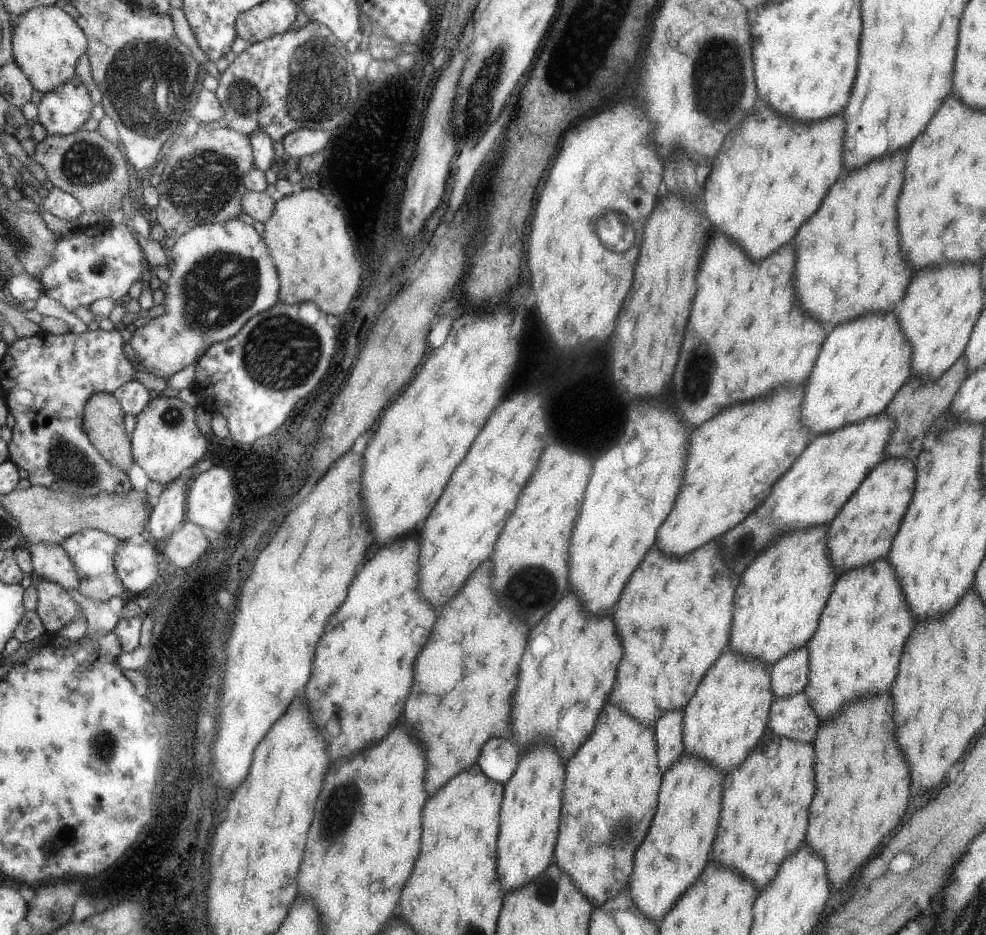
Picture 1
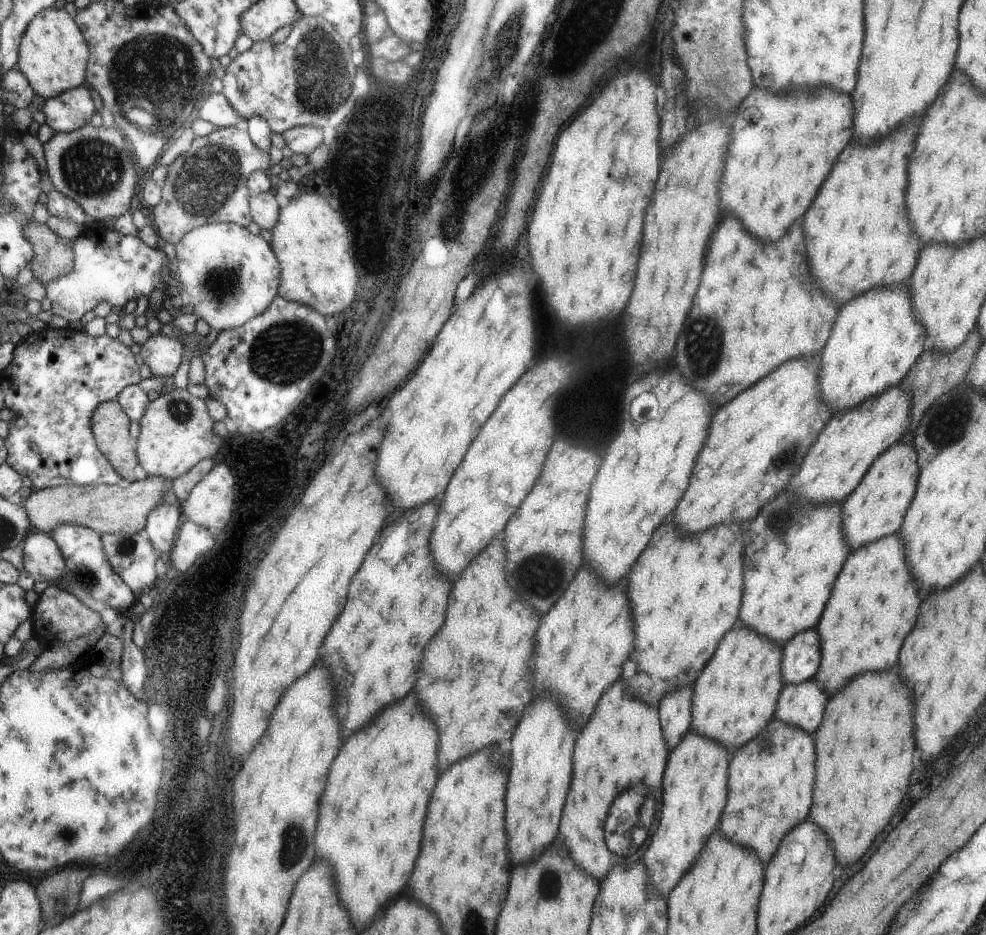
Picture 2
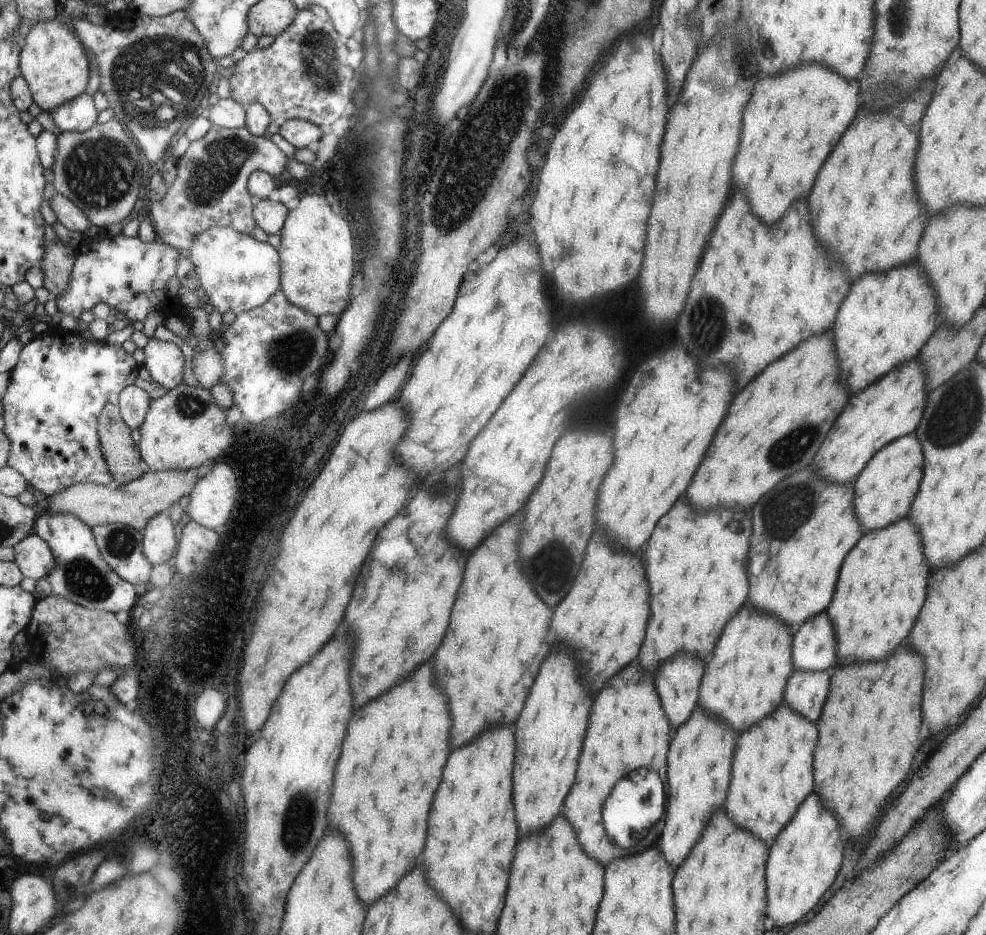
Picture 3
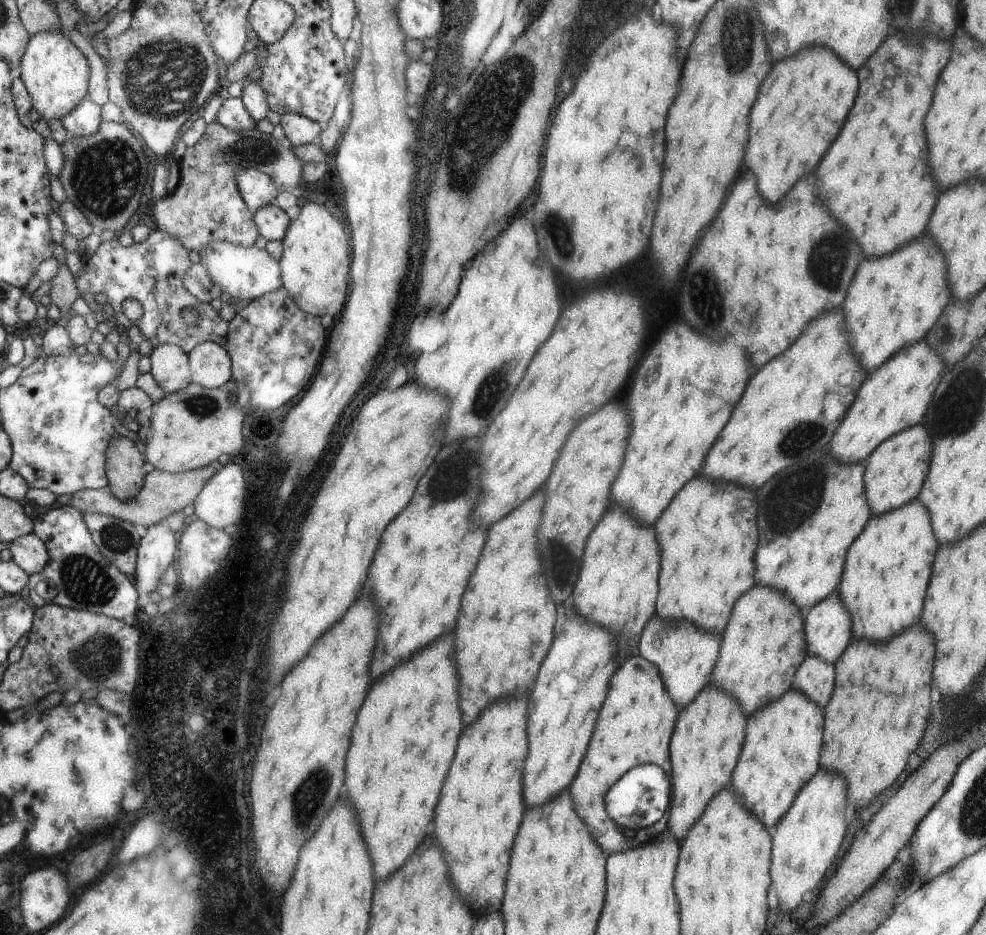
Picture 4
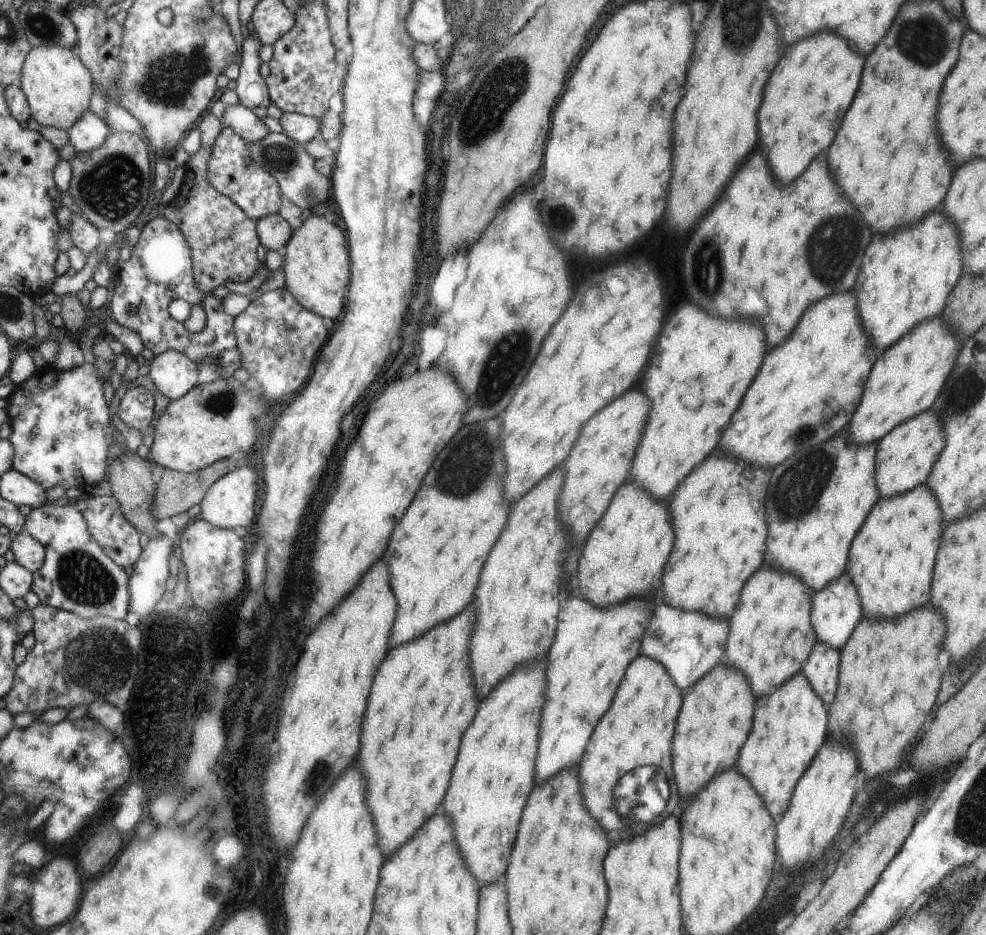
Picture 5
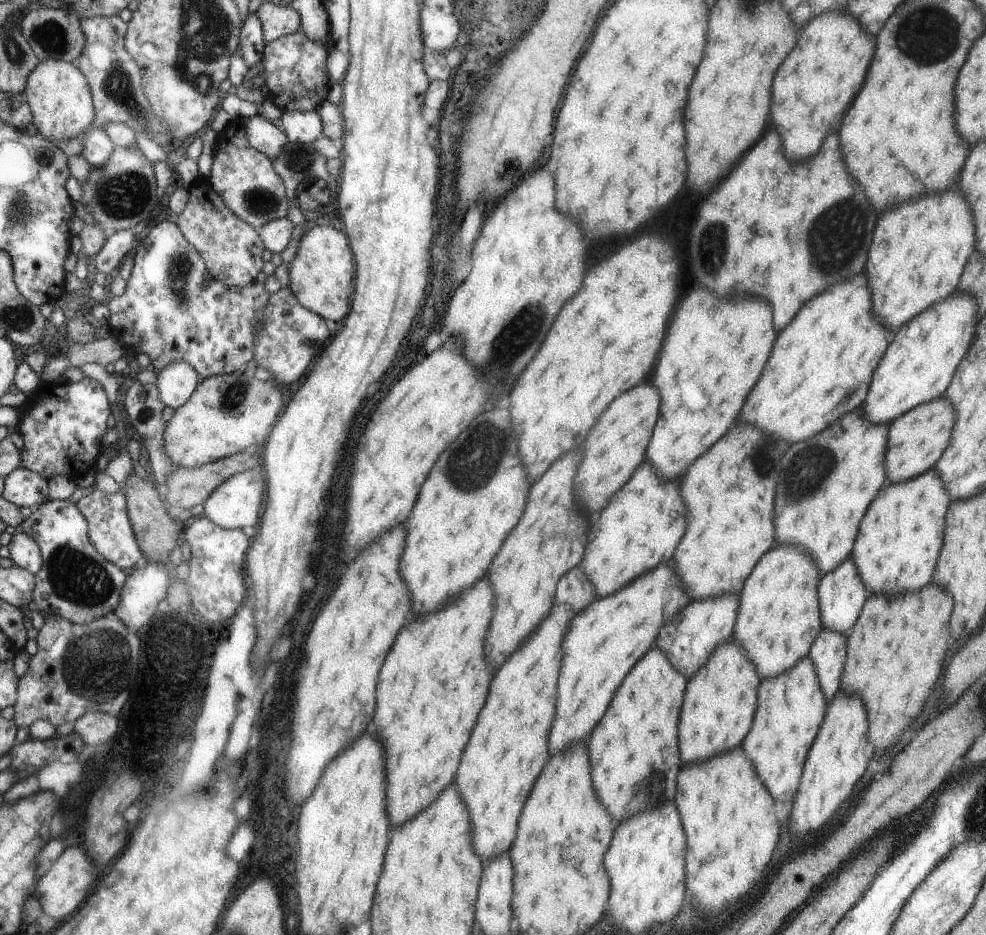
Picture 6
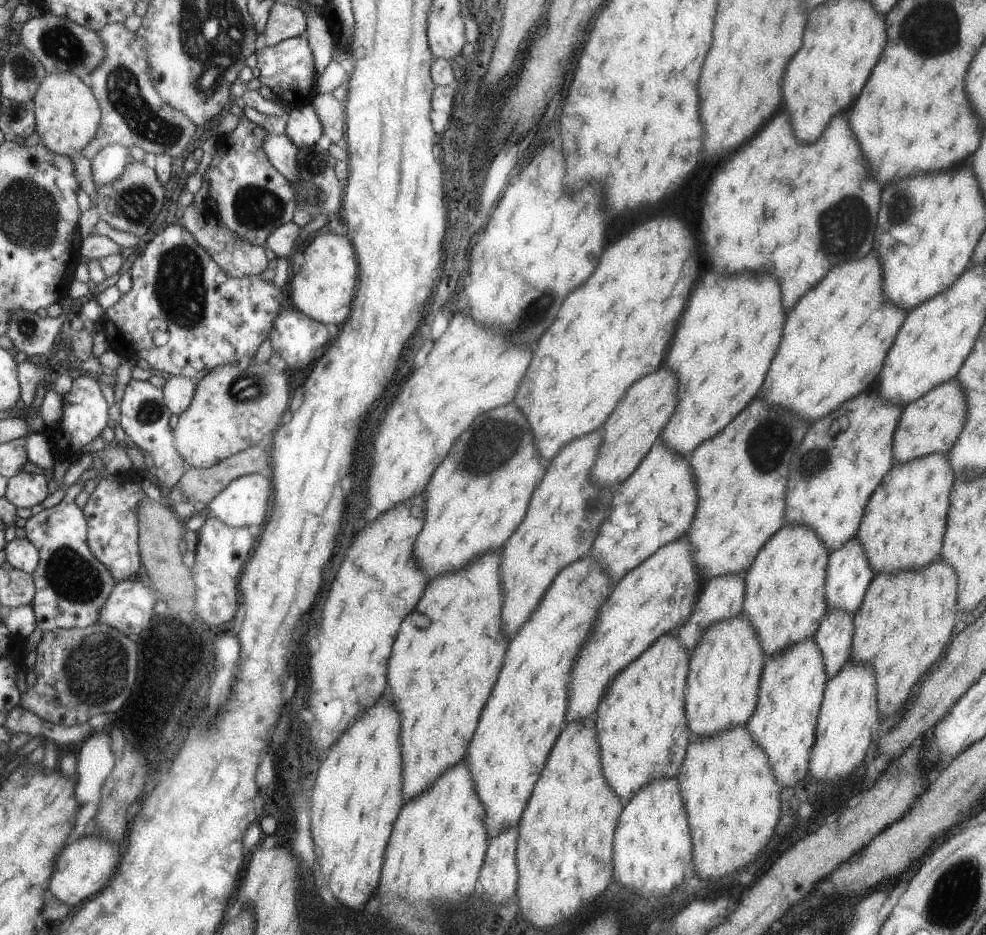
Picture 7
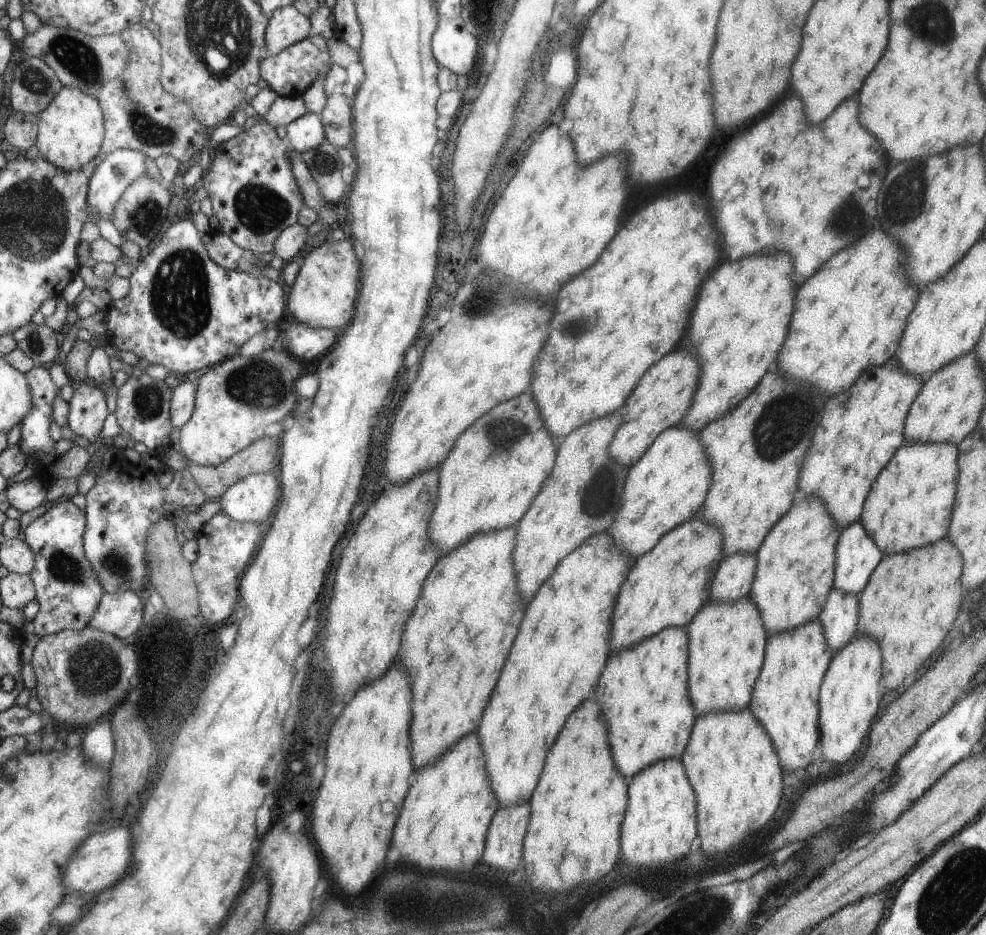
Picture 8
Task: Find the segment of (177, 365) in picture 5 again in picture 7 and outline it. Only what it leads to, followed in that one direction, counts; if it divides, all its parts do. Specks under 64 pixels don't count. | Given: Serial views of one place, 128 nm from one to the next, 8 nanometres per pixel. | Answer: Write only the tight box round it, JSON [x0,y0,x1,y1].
[162,375,197,416]

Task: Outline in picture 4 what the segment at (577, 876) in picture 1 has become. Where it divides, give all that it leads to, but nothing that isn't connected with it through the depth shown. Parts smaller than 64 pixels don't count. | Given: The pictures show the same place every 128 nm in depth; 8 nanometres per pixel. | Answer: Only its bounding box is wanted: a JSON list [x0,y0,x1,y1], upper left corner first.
[569,656,678,854]

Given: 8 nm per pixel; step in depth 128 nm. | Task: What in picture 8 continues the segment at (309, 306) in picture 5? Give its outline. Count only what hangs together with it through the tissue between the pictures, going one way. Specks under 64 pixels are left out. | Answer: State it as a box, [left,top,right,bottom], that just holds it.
[287,236,359,329]

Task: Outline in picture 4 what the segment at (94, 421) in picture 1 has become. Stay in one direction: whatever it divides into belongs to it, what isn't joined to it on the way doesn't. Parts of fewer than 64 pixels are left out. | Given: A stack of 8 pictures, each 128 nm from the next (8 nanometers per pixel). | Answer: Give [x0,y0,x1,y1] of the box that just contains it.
[106,434,145,502]

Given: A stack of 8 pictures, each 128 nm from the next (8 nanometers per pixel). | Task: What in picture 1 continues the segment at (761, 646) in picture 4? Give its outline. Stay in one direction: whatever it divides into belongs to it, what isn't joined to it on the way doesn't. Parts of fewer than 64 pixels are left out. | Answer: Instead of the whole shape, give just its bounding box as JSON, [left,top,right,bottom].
[682,648,774,777]

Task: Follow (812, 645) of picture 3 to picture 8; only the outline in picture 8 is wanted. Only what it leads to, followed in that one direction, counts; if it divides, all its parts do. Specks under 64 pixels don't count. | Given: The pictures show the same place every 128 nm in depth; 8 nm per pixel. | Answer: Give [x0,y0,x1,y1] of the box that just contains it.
[833,520,882,595]

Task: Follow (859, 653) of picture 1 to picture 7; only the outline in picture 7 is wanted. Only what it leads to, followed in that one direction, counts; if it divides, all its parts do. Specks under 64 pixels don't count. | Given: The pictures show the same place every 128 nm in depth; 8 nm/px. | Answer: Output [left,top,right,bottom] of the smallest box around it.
[857,452,953,573]

